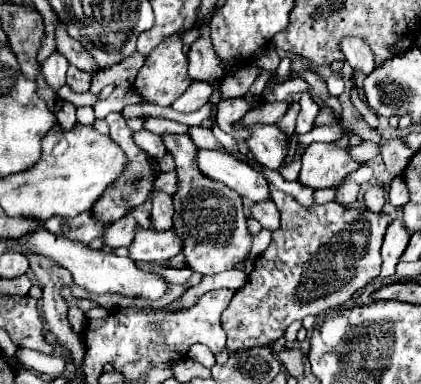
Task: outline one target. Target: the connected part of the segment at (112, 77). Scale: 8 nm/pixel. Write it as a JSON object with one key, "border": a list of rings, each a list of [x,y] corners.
{"border":[[[134,51],[124,61],[116,63],[116,65],[112,65],[108,69],[102,69],[100,73],[96,73],[96,77],[92,77],[90,93],[98,95],[106,85],[118,87],[118,85],[126,83],[130,87],[132,81],[134,81],[134,77],[136,77],[136,73],[138,73],[138,69],[140,69],[140,65],[144,65],[144,61],[146,61],[146,57],[140,55],[138,51]]]}

